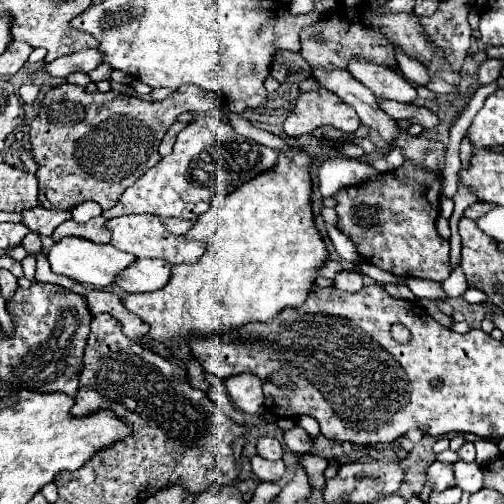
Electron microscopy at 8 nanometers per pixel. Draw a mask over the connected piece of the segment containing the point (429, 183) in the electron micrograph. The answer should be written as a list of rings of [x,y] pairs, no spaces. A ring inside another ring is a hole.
[[[404,160],[400,168],[342,188],[334,198],[338,230],[356,244],[362,260],[396,276],[414,276],[434,282],[442,282],[450,276],[450,246],[436,230],[442,198],[442,178],[436,172]]]

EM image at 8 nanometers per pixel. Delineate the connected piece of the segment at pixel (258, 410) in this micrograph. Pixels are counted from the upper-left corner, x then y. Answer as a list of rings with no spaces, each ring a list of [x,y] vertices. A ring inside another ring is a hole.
[[[238,374],[226,380],[226,390],[236,408],[246,414],[264,414],[262,380],[254,374]]]

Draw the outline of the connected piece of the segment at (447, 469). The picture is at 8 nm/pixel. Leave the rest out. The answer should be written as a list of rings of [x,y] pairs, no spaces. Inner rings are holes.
[[[434,462],[426,468],[426,482],[430,482],[432,492],[444,492],[446,488],[454,486],[454,474],[452,464],[446,462]]]

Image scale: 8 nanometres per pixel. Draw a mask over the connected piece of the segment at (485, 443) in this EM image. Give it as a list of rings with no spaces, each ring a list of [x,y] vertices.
[[[476,440],[474,446],[476,446],[476,462],[478,462],[480,466],[496,460],[498,454],[500,454],[496,442],[492,442],[492,440]]]

